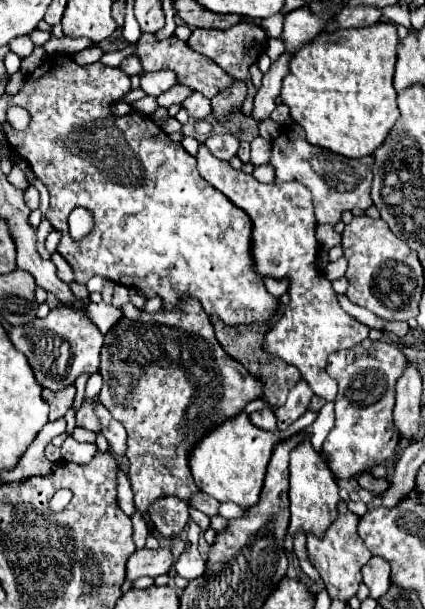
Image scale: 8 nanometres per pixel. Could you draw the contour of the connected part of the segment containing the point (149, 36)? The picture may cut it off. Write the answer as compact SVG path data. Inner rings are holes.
M143 33L139 37L137 43L129 43L123 37L121 39L113 39L111 41L117 49L125 49L125 47L135 47L137 49L137 57L141 59L141 65L145 71L159 71L159 69L169 69L177 75L177 83L179 85L187 85L189 89L195 89L199 93L203 93L207 99L213 99L219 91L227 89L233 83L233 77L229 77L217 63L213 63L209 57L193 51L185 41L177 39L175 35L159 41L155 37L155 33Z

